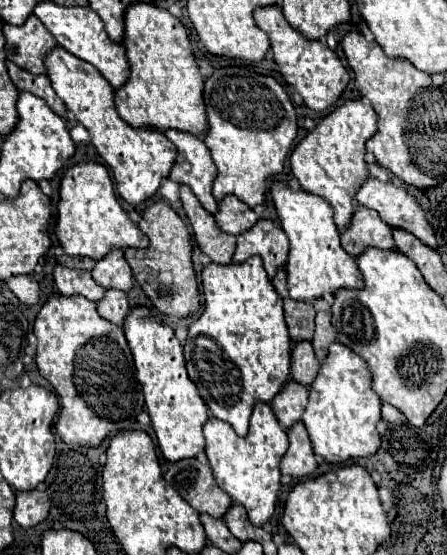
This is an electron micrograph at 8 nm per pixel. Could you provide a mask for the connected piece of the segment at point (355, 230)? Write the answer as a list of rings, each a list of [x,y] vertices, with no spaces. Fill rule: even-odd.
[[[357,205],[353,219],[345,231],[341,231],[341,247],[357,257],[363,247],[379,247],[379,249],[393,249],[393,237],[389,225],[381,221],[377,211]]]

